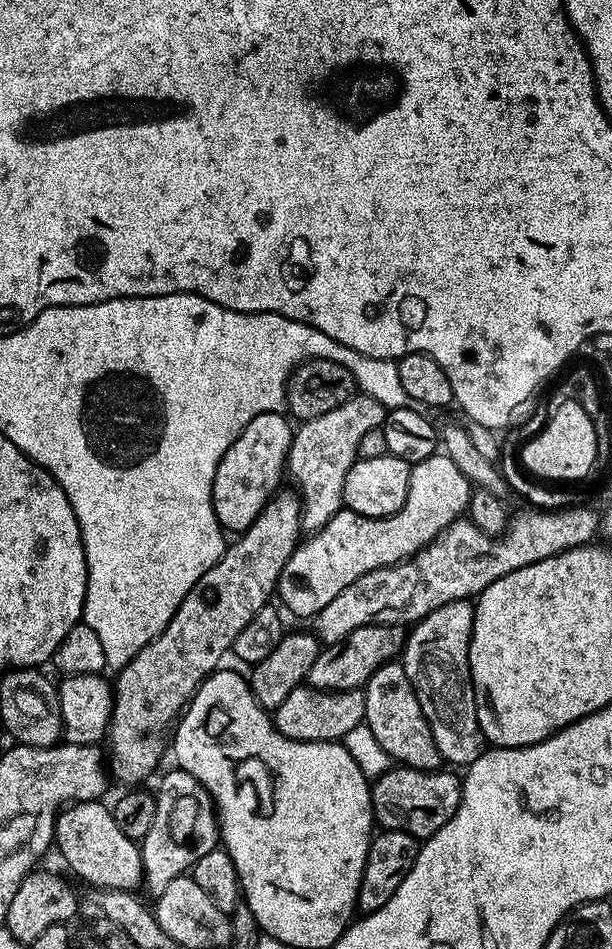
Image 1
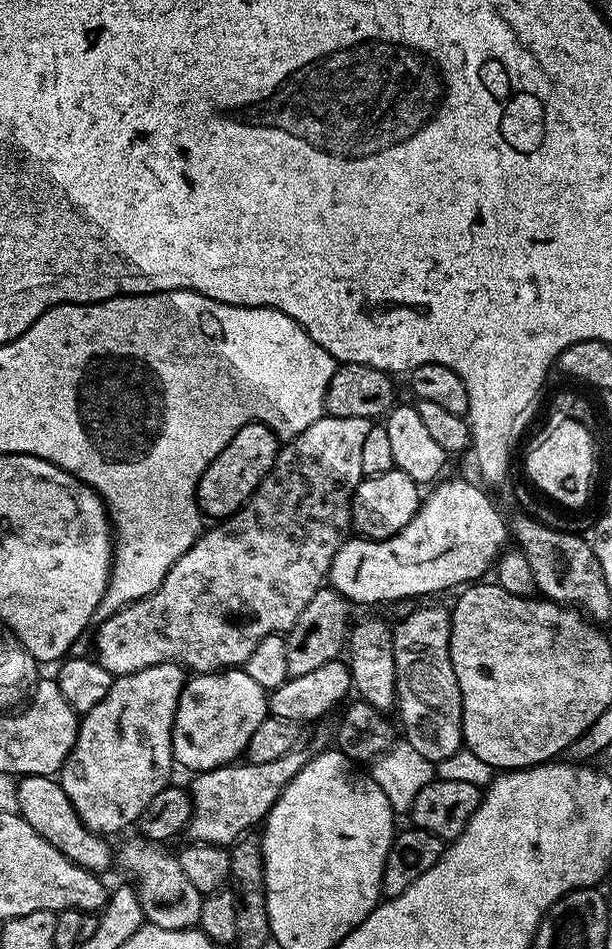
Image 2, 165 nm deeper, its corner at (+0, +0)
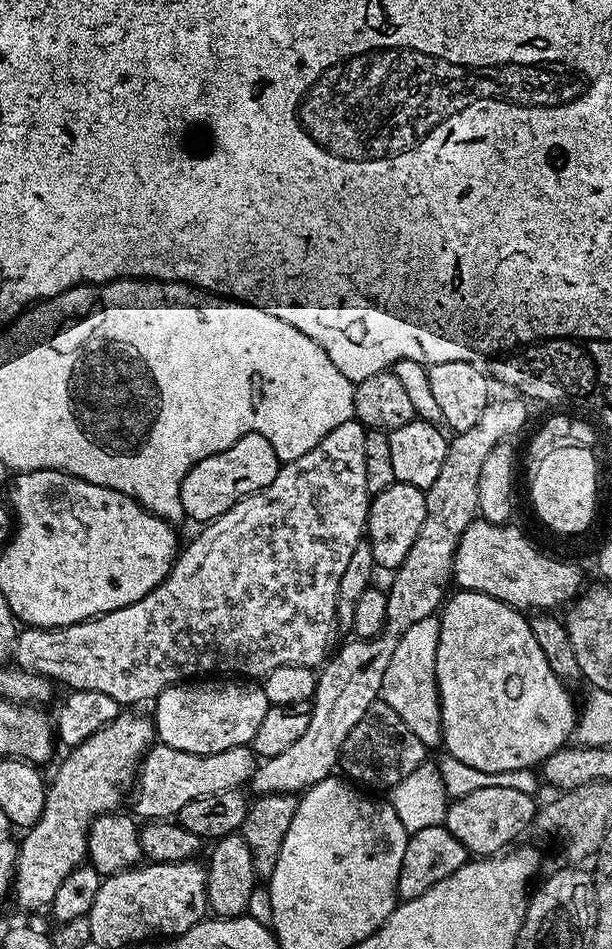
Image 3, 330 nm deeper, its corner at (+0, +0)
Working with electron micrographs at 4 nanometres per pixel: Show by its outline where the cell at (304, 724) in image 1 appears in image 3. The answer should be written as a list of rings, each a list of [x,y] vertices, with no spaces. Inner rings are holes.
[[[159,742],[153,743],[140,761],[134,787],[130,792],[130,804],[132,800],[133,808],[131,811],[137,817],[145,816],[143,819],[148,822],[179,817],[182,806],[187,806],[198,798],[217,796],[235,788],[243,789],[251,781],[257,763],[256,753],[240,742],[226,746],[220,752],[187,752],[174,750],[174,746]]]

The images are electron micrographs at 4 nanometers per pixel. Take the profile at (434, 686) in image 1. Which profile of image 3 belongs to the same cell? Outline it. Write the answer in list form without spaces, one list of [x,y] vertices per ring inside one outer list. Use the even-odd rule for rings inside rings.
[[[435,615],[422,618],[422,622],[414,622],[406,634],[400,636],[394,654],[390,654],[390,666],[386,666],[386,674],[382,678],[380,695],[390,706],[390,710],[398,713],[398,718],[422,738],[425,749],[439,745],[444,739],[442,722],[440,721],[440,691],[436,681],[436,651],[440,637],[440,621]]]

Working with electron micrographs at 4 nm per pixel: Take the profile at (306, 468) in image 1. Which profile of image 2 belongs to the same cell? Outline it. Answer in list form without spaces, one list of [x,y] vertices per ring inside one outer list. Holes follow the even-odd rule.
[[[325,414],[320,417],[318,422],[314,422],[314,426],[306,426],[306,430],[302,430],[302,434],[287,441],[277,451],[276,461],[272,469],[269,470],[268,477],[256,487],[248,501],[231,516],[213,523],[216,525],[209,532],[208,529],[201,531],[200,537],[193,542],[190,550],[186,550],[186,554],[182,554],[182,558],[178,558],[178,562],[174,562],[174,566],[170,566],[170,570],[166,574],[162,586],[158,586],[158,590],[154,590],[146,598],[127,604],[101,623],[104,625],[101,626],[100,634],[96,638],[95,659],[99,660],[102,666],[106,666],[106,670],[110,670],[113,677],[134,674],[138,670],[146,670],[150,666],[170,663],[181,665],[188,670],[193,668],[191,671],[196,674],[236,670],[248,661],[264,638],[291,633],[294,625],[300,620],[300,615],[306,610],[306,606],[310,606],[310,600],[314,598],[314,594],[318,594],[318,590],[325,587],[332,570],[334,554],[338,554],[344,541],[349,539],[352,528],[352,499],[356,493],[356,487],[364,479],[362,445],[365,442],[366,434],[370,434],[372,425],[373,421],[366,418],[338,418]]]

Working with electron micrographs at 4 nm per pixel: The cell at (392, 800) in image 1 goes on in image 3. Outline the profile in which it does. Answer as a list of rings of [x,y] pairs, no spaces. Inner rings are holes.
[[[482,786],[482,790],[474,790],[474,794],[455,797],[445,810],[442,824],[450,830],[450,834],[454,834],[454,838],[458,838],[458,842],[462,842],[462,846],[466,846],[466,850],[473,857],[495,856],[503,853],[509,846],[515,845],[512,843],[527,828],[533,827],[538,811],[537,801],[534,801],[533,794],[522,794],[522,790],[510,790],[506,786]]]

